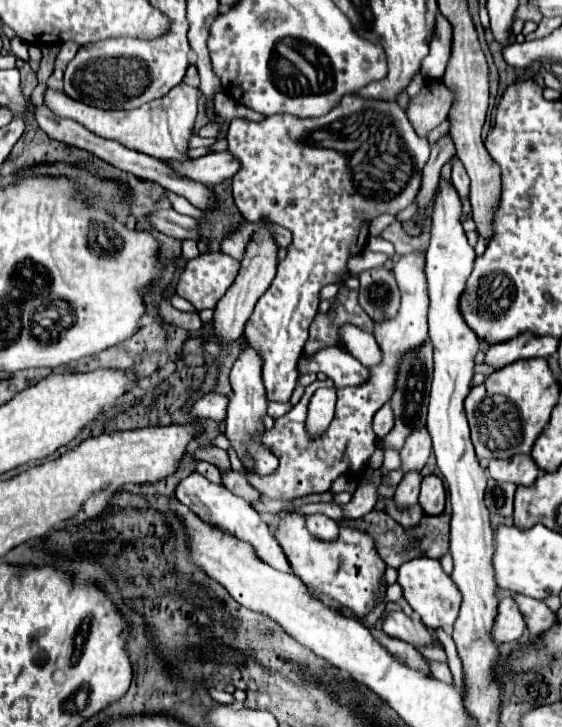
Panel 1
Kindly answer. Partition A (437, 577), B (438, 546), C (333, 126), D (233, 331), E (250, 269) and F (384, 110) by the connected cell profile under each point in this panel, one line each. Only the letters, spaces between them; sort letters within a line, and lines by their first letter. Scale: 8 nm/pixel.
A
B
C F
D E

